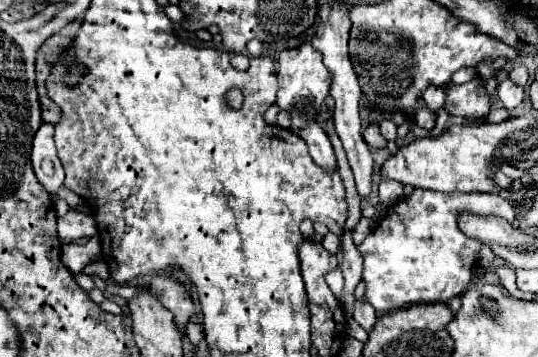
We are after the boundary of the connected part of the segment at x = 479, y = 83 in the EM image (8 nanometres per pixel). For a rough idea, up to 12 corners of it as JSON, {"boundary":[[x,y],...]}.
{"boundary":[[485,81],[449,85],[445,109],[465,119],[481,119],[491,101]]}

